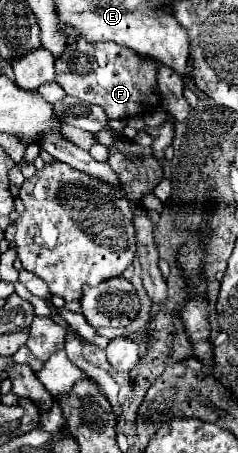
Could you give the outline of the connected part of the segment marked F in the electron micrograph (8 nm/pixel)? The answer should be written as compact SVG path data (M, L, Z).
M75 39L67 43L65 53L55 61L55 81L67 95L79 97L85 103L99 105L109 119L125 119L129 115L145 115L161 105L155 83L155 61L141 61L129 47L107 43L89 43Z

